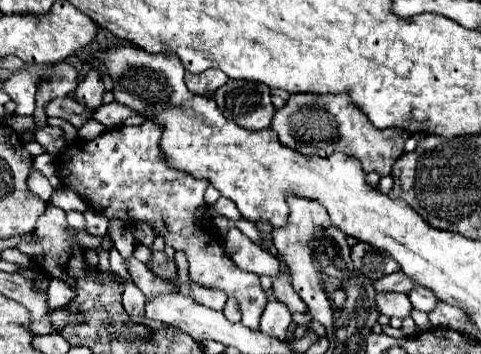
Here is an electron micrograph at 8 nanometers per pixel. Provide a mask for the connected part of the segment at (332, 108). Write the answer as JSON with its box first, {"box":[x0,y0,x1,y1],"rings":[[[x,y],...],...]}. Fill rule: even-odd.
{"box":[271,94,411,176],"rings":[[[289,94],[289,100],[273,116],[271,130],[277,132],[279,142],[291,150],[307,156],[323,152],[343,152],[361,160],[365,172],[379,172],[387,176],[395,160],[403,154],[403,144],[411,136],[407,130],[375,128],[369,118],[351,102],[349,94]],[[315,112],[315,114],[301,114]]]}

